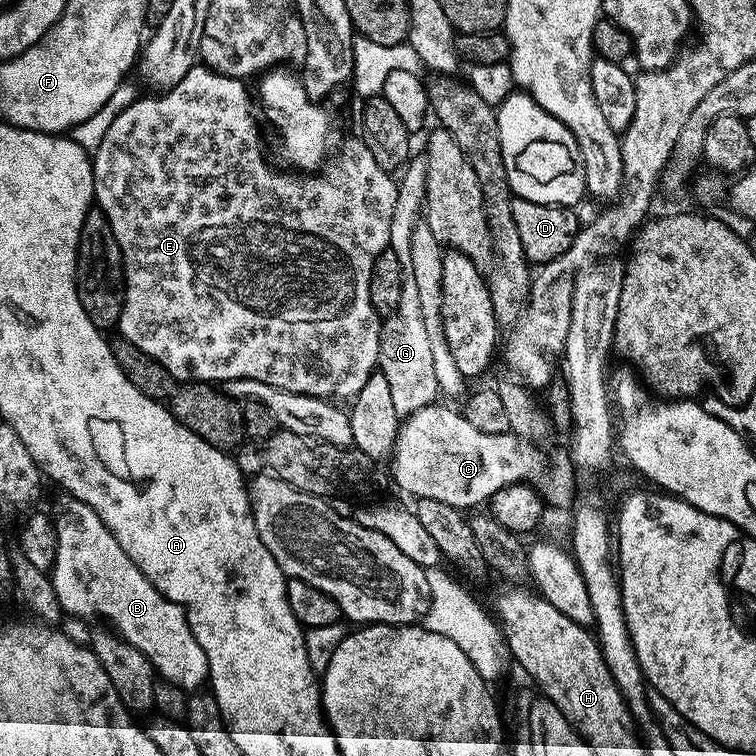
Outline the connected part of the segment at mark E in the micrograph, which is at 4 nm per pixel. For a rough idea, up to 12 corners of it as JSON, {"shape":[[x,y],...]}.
{"shape":[[192,68],[94,150],[118,332],[348,402],[397,181],[275,172]]}

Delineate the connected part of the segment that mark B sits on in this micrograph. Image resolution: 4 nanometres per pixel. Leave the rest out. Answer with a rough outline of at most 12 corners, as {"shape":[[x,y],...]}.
{"shape":[[61,495],[61,613],[93,612],[192,694],[208,663],[183,608],[90,506]]}

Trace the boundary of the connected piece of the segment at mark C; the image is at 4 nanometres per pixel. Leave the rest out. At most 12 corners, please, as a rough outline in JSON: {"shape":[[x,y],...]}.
{"shape":[[427,404],[403,419],[390,476],[461,510],[511,484],[573,507],[577,469],[531,440]]}

